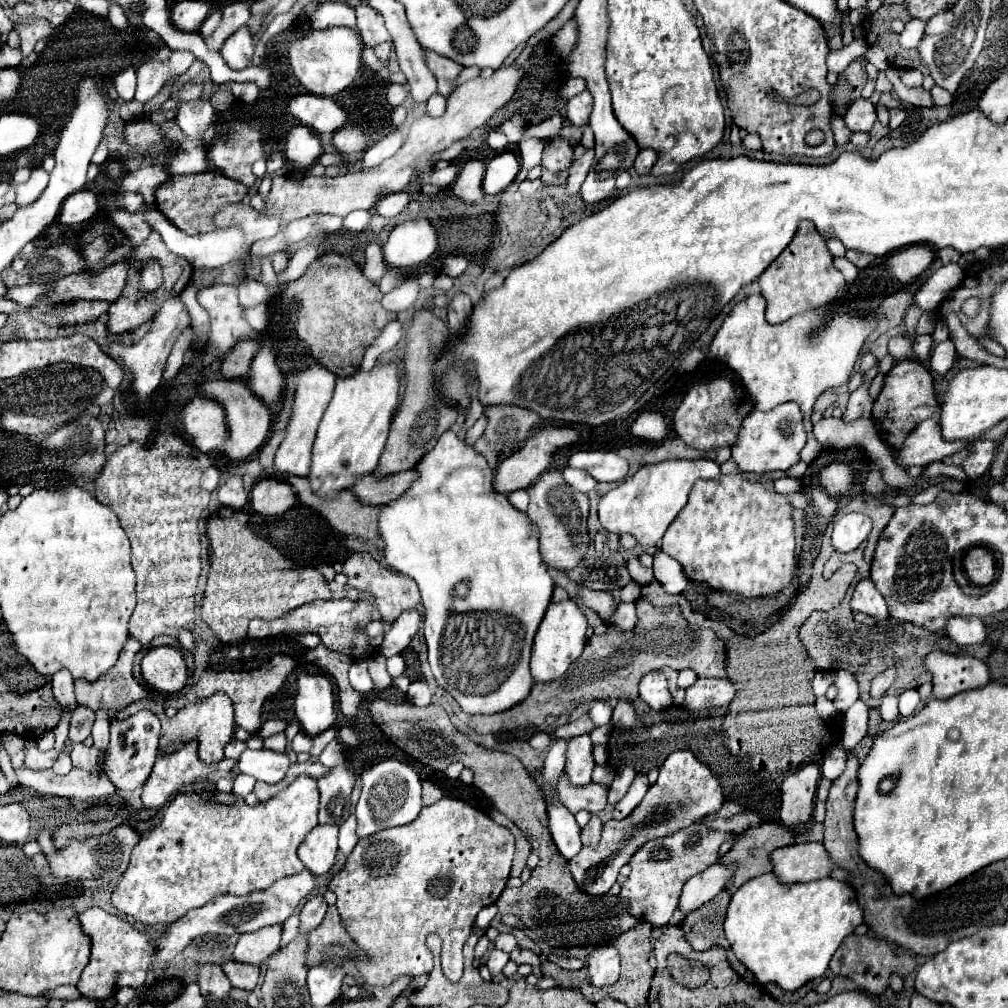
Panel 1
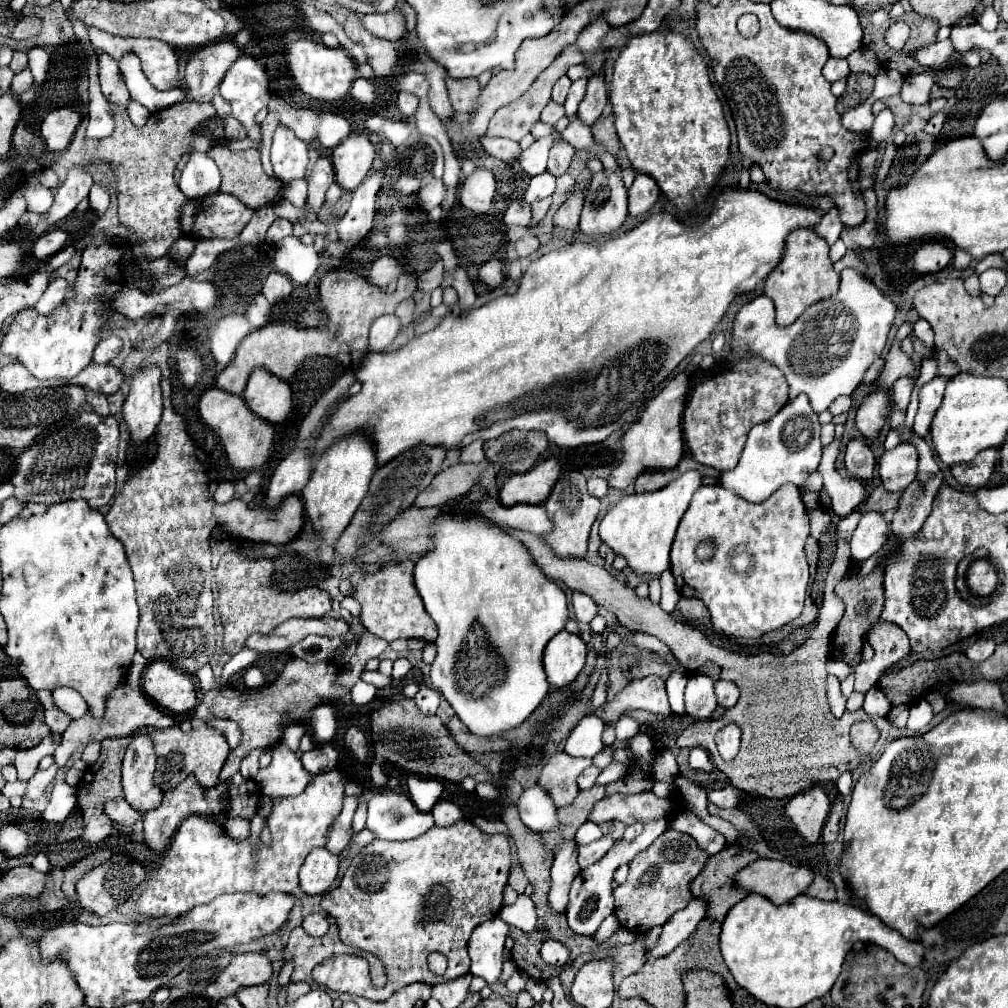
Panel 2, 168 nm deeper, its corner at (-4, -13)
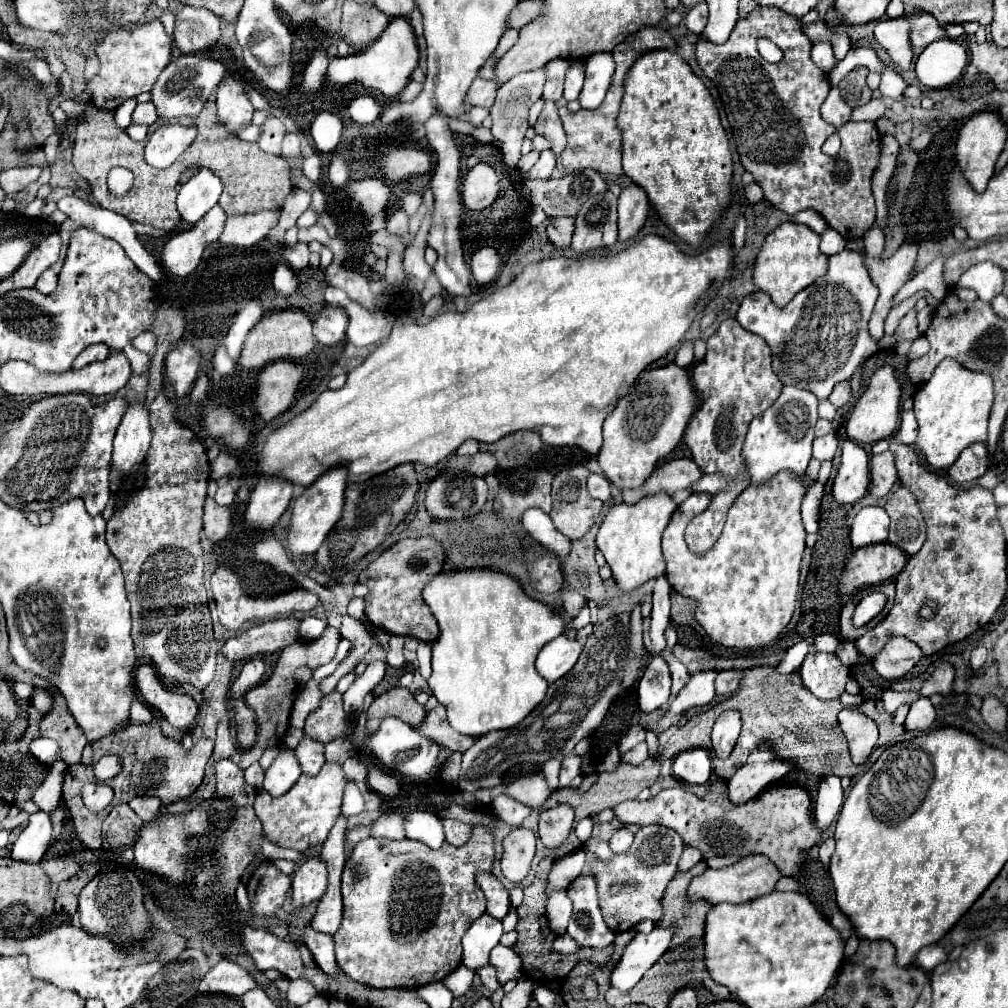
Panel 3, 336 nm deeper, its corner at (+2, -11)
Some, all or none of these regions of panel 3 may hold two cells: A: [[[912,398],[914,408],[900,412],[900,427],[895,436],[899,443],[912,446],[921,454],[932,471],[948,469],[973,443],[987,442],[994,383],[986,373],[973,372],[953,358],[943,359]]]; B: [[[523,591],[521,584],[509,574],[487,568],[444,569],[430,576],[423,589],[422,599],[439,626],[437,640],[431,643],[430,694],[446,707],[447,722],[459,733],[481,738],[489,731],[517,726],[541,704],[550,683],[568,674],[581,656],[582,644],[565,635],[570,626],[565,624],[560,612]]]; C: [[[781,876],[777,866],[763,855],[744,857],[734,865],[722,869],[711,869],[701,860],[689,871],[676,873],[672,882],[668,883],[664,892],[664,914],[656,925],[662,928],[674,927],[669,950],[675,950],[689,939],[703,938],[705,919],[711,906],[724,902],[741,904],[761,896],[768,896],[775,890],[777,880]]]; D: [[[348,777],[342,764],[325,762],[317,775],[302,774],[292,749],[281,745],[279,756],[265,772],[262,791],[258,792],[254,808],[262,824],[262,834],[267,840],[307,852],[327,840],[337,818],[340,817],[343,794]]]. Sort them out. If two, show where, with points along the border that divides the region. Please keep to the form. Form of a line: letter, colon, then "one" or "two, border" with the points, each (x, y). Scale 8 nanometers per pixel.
A: two, border (913, 410), (917, 424), (913, 446)
B: two, border (564, 634), (561, 633), (551, 639), (538, 652), (535, 659), (536, 670), (549, 684)
C: two, border (708, 868), (705, 868), (688, 884), (685, 894), (690, 902), (704, 900), (711, 905)
D: two, border (301, 773), (290, 789), (277, 797), (262, 790)

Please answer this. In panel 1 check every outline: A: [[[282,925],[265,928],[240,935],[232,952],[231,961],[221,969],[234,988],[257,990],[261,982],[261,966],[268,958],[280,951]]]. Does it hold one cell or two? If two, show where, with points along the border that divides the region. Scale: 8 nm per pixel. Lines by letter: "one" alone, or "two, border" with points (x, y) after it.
A: two, border (231, 961), (246, 963), (260, 966)

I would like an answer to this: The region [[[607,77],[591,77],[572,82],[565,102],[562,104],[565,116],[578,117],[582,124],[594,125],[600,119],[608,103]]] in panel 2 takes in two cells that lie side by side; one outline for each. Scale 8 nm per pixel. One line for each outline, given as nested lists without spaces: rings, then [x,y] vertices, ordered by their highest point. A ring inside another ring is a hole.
[[[591,77],[588,80],[585,98],[579,103],[576,116],[587,126],[594,125],[600,119],[608,103],[607,77]]]
[[[582,78],[572,82],[567,98],[562,104],[564,107],[565,116],[569,117],[570,119],[576,116],[578,105],[581,103],[583,98],[585,98],[588,80],[588,78]]]

